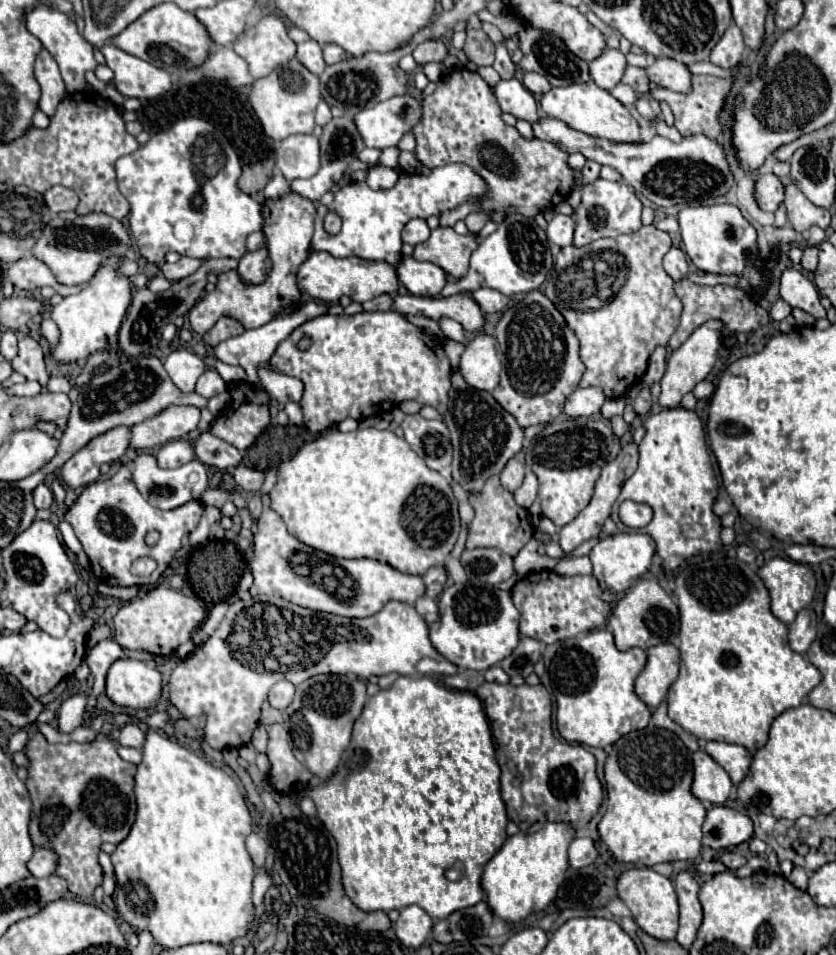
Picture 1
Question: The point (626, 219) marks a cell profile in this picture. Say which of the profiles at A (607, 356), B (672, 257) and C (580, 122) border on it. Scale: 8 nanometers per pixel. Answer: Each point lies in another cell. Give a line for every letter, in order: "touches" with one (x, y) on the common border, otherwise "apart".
A: touches (606, 237)
B: apart
C: apart

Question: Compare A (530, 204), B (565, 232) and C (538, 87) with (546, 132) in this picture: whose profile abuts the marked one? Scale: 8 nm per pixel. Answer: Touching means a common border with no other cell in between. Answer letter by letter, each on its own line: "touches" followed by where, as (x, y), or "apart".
A: touches (552, 143)
B: apart
C: apart

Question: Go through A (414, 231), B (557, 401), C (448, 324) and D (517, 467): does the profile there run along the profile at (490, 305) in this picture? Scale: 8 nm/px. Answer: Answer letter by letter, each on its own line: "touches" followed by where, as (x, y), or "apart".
A: apart
B: touches (506, 307)
C: apart
D: apart

